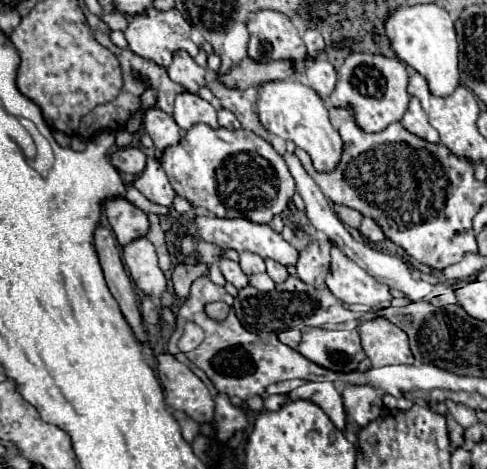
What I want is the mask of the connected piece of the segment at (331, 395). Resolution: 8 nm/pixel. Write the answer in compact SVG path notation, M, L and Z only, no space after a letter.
M304 383L302 387L294 389L288 393L288 401L296 399L306 399L318 405L330 419L332 423L340 429L346 431L346 415L344 415L344 405L342 405L342 395L336 391L332 383Z

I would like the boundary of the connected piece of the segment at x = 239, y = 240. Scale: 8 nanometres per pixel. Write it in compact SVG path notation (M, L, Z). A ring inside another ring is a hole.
M196 217L196 227L198 227L198 233L204 241L208 243L216 243L218 247L222 249L236 249L238 253L242 251L252 251L252 253L258 253L260 257L264 259L274 259L282 265L294 265L298 261L298 249L294 245L290 245L280 233L276 233L270 225L266 223L252 223L248 219L220 219L220 217Z

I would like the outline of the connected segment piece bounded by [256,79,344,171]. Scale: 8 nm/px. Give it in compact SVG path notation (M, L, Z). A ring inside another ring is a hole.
M286 79L286 81L268 81L260 85L258 91L258 101L256 101L258 117L260 123L274 135L294 141L296 147L302 147L314 161L314 167L318 171L332 171L336 163L340 161L340 151L342 151L342 139L340 133L332 127L328 119L328 109L318 97L314 89L308 85Z

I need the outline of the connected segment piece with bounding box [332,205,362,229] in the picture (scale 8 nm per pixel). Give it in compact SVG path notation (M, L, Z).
M334 205L332 209L334 209L334 213L338 215L338 219L340 219L344 225L348 225L348 227L352 227L352 229L358 229L360 219L362 219L362 215L360 215L358 211L354 211L354 209L350 209L350 207L344 207L344 205Z

